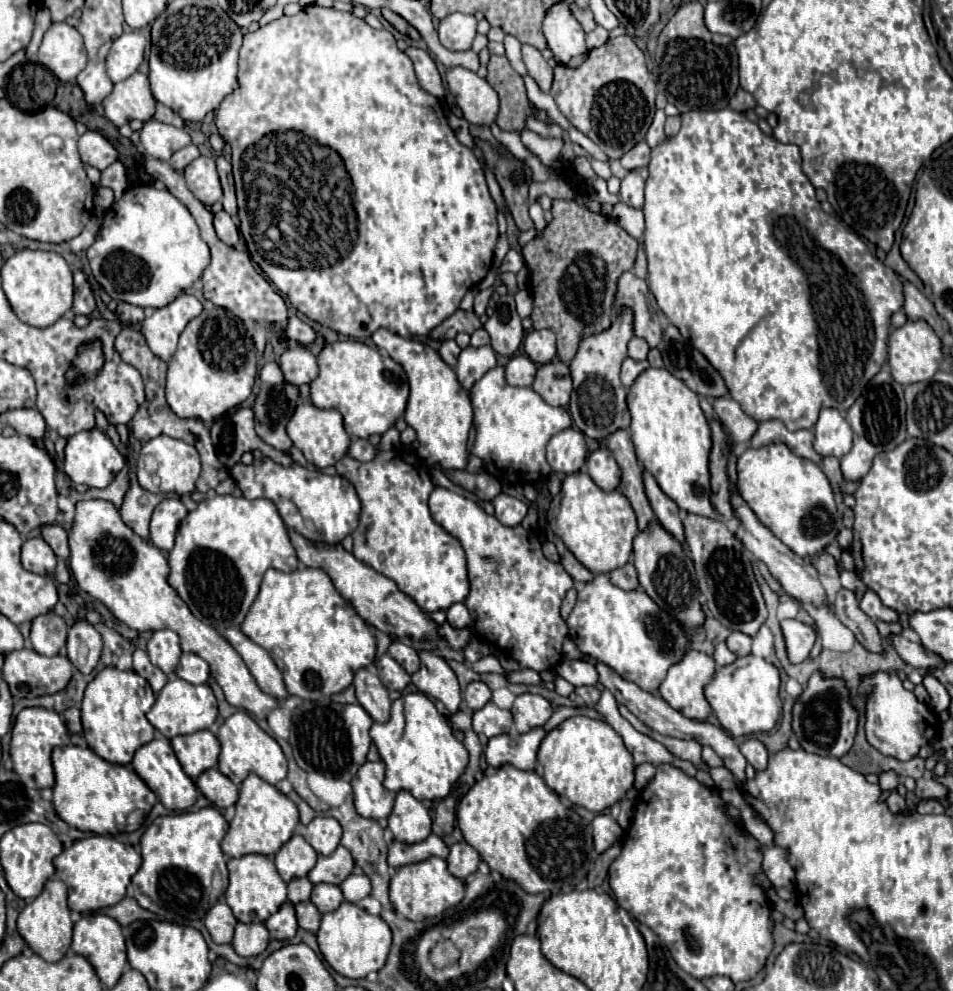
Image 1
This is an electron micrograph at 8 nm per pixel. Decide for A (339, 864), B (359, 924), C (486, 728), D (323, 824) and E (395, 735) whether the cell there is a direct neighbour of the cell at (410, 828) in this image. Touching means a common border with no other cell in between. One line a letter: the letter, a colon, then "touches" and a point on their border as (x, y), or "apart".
A: apart
B: apart
C: apart
D: apart
E: touches (410, 793)

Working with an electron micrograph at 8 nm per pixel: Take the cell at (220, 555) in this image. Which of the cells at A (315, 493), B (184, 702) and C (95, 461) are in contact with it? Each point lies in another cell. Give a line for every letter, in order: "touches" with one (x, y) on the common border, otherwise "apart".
A: touches (272, 503)
B: apart
C: apart

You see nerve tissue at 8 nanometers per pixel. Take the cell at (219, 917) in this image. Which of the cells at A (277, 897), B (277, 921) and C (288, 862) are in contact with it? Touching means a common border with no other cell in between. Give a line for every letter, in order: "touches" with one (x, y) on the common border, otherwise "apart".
A: touches (230, 909)
B: apart
C: apart

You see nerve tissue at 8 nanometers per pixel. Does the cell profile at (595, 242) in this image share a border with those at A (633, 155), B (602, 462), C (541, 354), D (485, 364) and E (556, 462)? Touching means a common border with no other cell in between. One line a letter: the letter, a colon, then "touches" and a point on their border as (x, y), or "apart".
A: apart
B: apart
C: touches (554, 335)
D: apart
E: apart

